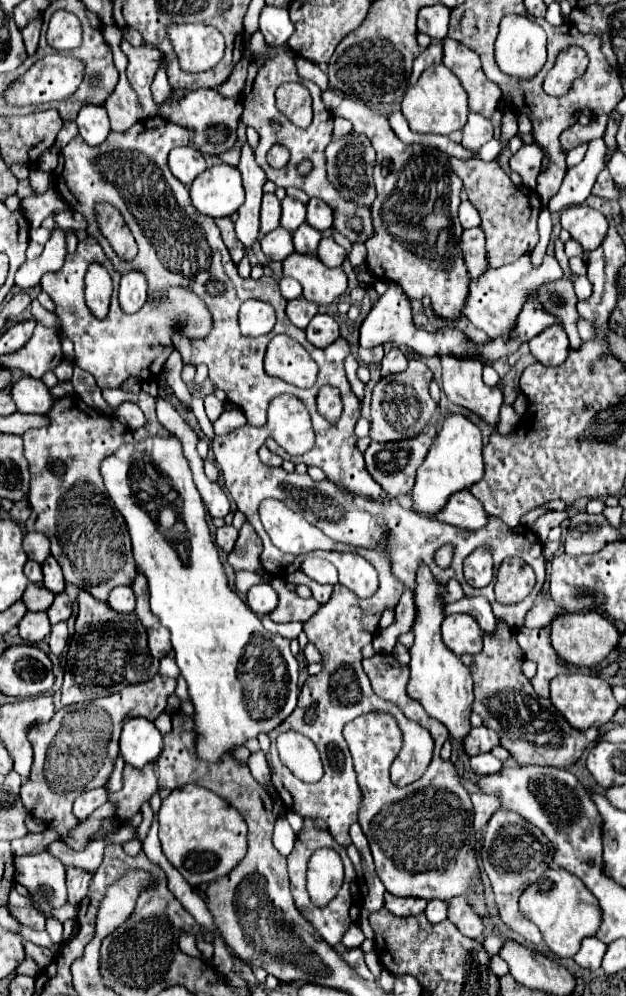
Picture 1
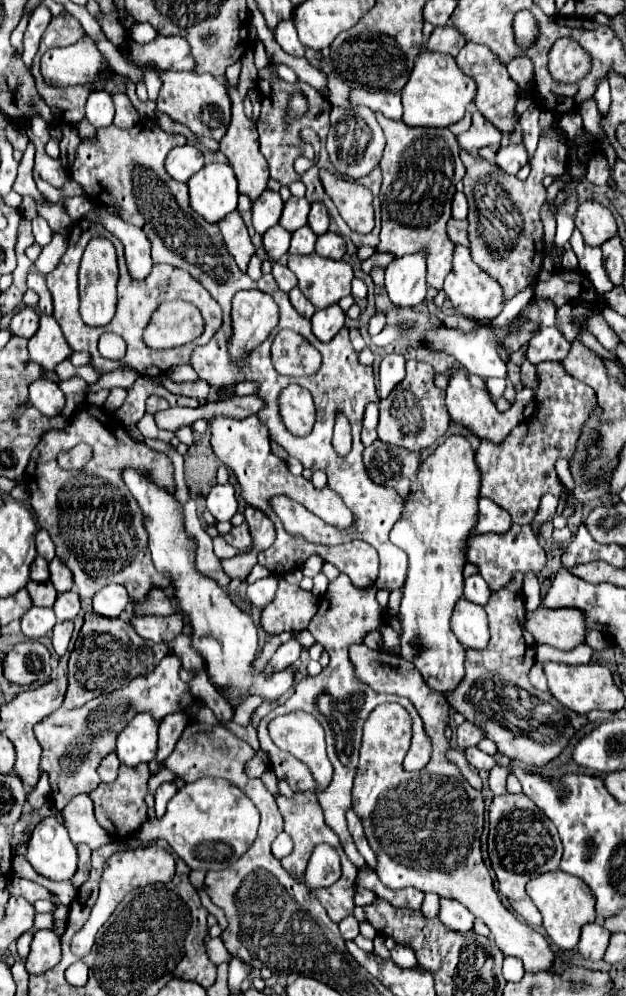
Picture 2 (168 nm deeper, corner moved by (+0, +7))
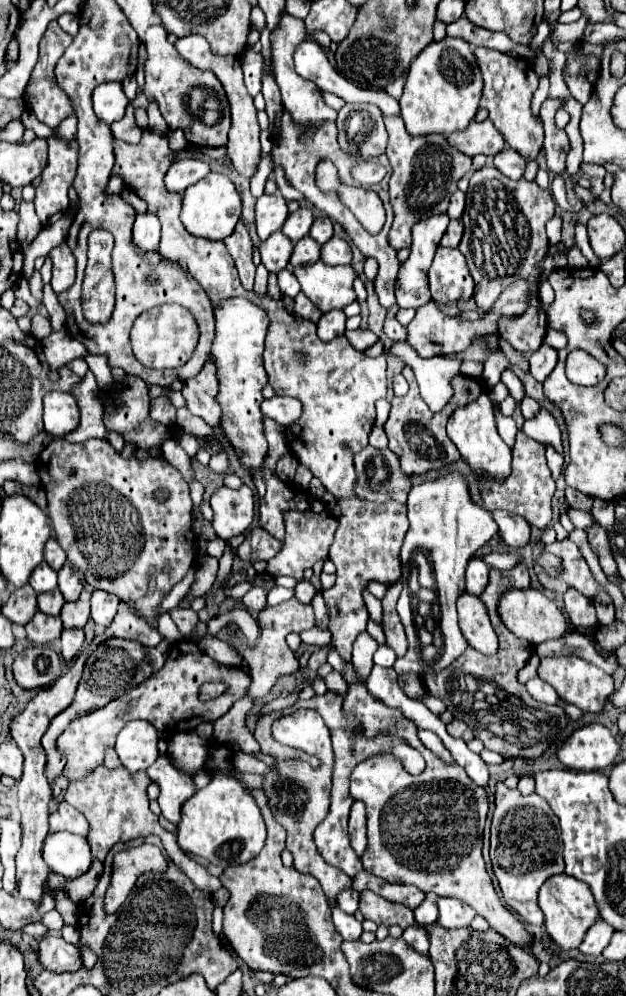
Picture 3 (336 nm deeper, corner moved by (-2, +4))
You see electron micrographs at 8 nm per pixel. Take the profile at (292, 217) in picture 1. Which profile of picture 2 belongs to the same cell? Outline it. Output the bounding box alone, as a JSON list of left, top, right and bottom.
[280,196,310,232]

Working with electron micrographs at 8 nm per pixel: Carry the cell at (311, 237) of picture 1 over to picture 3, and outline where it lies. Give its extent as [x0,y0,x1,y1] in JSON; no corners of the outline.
[290,235,320,267]

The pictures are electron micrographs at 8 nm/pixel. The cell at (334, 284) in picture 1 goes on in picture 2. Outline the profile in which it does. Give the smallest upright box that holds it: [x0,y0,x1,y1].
[288,254,352,308]

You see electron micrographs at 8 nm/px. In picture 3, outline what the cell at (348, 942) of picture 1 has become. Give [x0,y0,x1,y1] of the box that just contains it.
[327,897,362,941]

